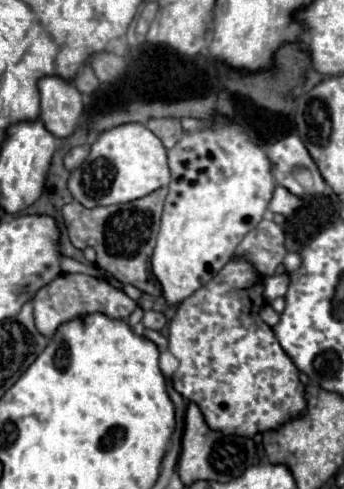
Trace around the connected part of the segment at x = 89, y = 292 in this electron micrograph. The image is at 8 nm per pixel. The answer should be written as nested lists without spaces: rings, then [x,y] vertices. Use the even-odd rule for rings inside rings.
[[[61,274],[57,276],[53,282],[45,284],[33,300],[33,314],[35,314],[35,326],[37,330],[45,336],[51,338],[55,334],[55,330],[77,316],[85,316],[91,312],[103,312],[109,318],[123,318],[127,320],[129,314],[135,310],[137,302],[131,300],[123,290],[111,286],[107,280],[103,278],[95,278],[95,276],[85,276],[85,274]]]

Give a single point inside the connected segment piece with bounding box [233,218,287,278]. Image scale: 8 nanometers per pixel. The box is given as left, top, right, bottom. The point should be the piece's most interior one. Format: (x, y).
(264, 246)

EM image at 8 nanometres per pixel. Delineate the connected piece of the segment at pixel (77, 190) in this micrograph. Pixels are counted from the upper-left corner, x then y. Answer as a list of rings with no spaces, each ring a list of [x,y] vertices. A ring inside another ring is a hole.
[[[137,122],[121,124],[99,134],[97,142],[91,146],[89,158],[71,172],[67,182],[73,198],[85,208],[133,202],[165,186],[169,186],[165,146],[149,128]]]

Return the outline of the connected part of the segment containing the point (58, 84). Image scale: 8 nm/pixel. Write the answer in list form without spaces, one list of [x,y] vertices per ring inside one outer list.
[[[43,76],[37,82],[41,96],[41,120],[55,136],[67,138],[75,132],[83,112],[77,86],[61,76]]]

